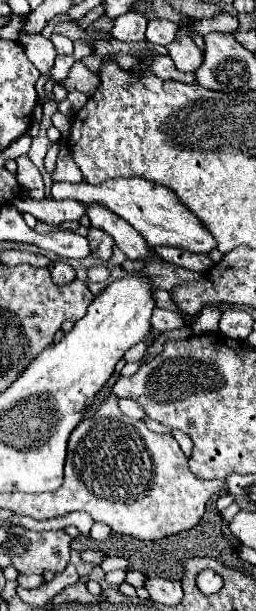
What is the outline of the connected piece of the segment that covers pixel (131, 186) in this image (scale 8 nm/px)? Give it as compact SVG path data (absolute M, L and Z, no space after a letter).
M119 177L119 179L109 179L103 181L99 185L91 185L87 181L81 183L61 183L55 181L51 185L51 197L55 201L63 201L63 199L75 199L79 203L93 205L99 203L105 209L113 211L115 215L119 215L121 219L125 219L129 225L133 225L151 247L157 245L171 245L171 247L181 247L185 251L191 253L209 253L211 249L215 249L215 241L211 237L211 233L201 225L201 221L197 221L197 217L193 217L173 195L171 189L165 189L163 185L145 181L141 177Z

